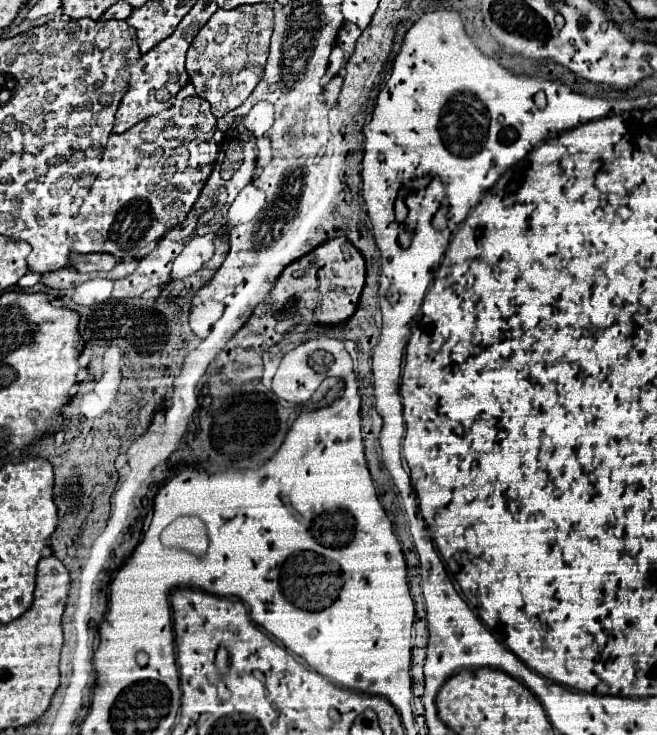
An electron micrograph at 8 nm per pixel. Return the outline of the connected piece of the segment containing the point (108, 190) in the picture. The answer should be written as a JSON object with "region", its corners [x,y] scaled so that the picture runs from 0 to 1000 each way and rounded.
{"region":[[[285,113],[285,118],[272,124],[269,137],[257,151],[227,159],[184,184],[169,184],[160,195],[163,200],[157,200],[160,203],[151,224],[142,230],[126,276],[120,276],[120,287],[114,290],[102,314],[105,341],[123,346],[166,344],[181,352],[205,352],[218,336],[245,325],[257,312],[272,306],[291,287],[324,233],[333,203],[324,189],[327,167],[330,162],[324,159],[318,140],[300,132],[294,116]]]}

